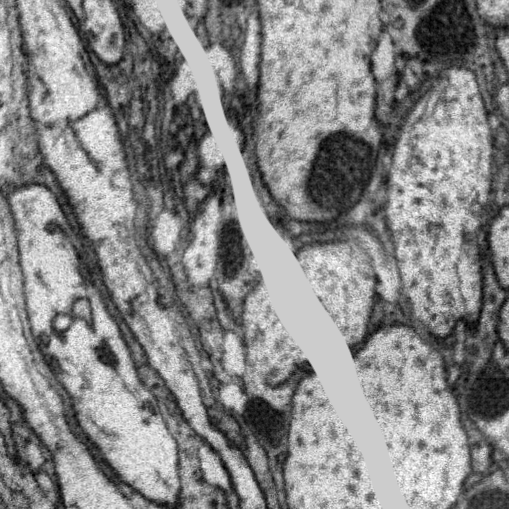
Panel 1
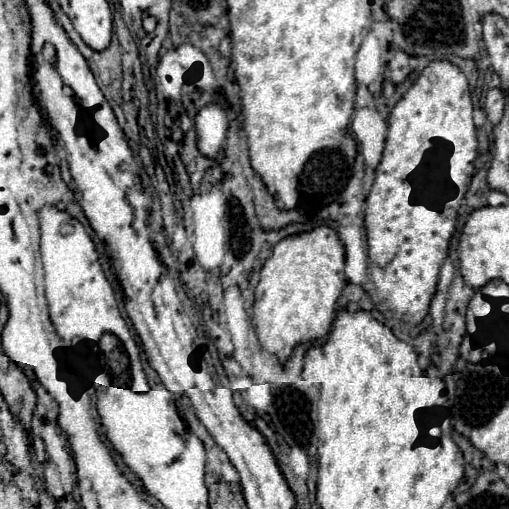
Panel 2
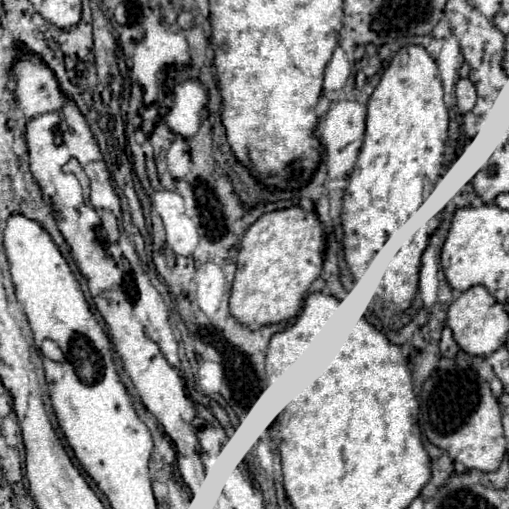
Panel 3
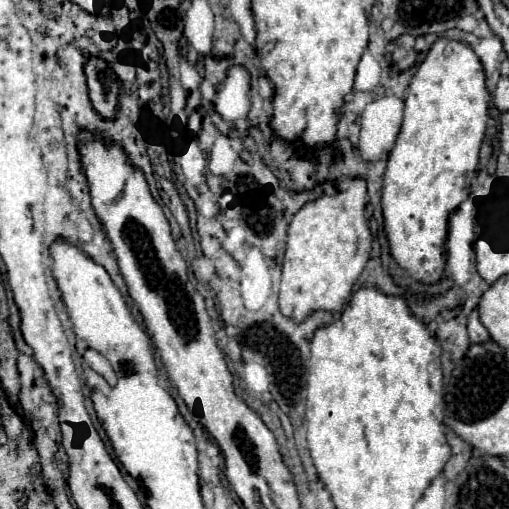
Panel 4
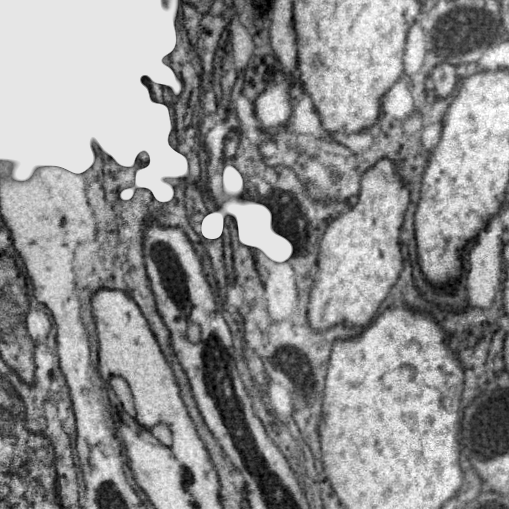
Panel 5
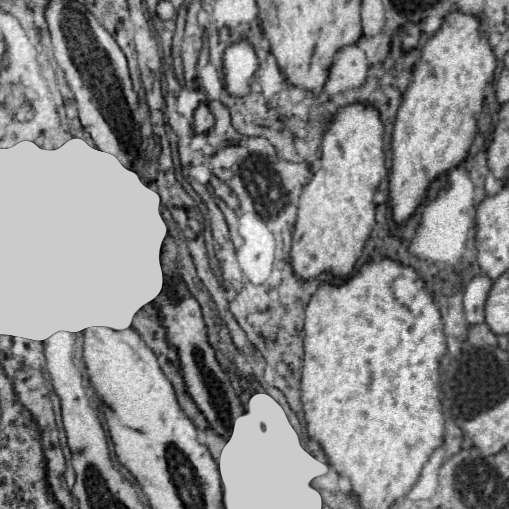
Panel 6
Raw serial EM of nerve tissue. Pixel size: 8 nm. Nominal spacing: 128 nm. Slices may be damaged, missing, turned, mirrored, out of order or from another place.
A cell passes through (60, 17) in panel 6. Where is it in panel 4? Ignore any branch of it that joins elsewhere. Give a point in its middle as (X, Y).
(103, 84)

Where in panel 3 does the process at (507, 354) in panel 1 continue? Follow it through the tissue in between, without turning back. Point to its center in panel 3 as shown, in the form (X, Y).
(448, 345)

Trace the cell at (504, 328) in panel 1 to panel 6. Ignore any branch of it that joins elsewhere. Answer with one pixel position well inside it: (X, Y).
(506, 309)

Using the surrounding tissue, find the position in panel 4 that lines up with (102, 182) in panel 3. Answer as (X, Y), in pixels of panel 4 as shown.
(144, 188)

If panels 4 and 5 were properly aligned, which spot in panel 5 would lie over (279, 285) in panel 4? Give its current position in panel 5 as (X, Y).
(303, 312)

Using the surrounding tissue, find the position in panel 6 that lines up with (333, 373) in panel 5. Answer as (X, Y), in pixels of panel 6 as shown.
(312, 344)

